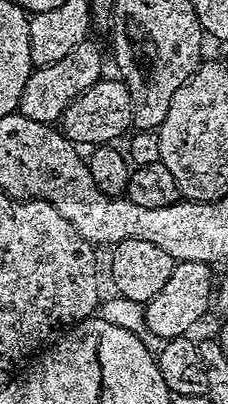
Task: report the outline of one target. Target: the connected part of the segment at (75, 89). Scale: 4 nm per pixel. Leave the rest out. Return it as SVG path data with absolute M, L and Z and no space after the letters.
M88 38L72 50L60 62L52 62L52 66L34 68L28 82L24 82L24 94L20 94L18 112L32 122L40 122L51 126L61 121L64 110L68 110L70 103L84 90L88 90L95 82L103 79L102 52L93 44L93 39Z

